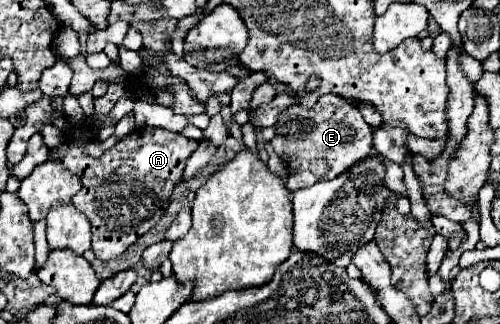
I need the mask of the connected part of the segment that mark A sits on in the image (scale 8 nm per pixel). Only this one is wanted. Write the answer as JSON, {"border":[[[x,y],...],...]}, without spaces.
{"border":[[[147,126],[133,130],[119,144],[105,150],[103,156],[91,158],[83,154],[79,146],[73,146],[73,138],[87,138],[87,132],[65,134],[69,152],[63,158],[63,164],[83,182],[83,188],[71,202],[89,218],[93,232],[91,248],[99,260],[107,262],[123,254],[139,236],[149,232],[161,220],[167,200],[183,178],[185,164],[195,152],[197,142],[183,138],[177,132]]]}

